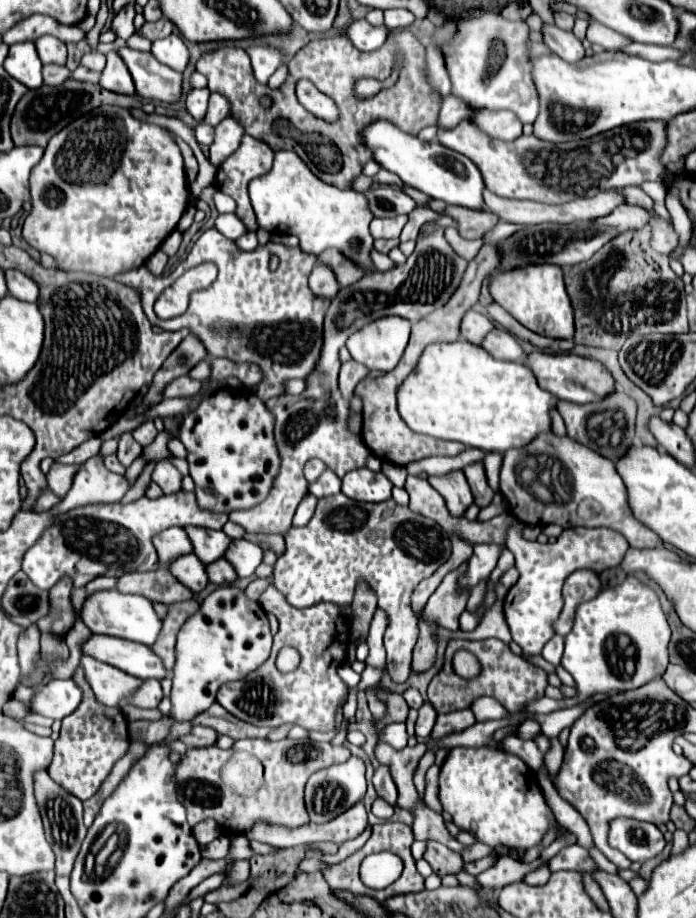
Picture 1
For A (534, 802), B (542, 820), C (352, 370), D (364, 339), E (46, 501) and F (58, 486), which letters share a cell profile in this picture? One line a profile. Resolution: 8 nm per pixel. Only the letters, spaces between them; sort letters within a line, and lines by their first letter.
A B
C
D
E
F

